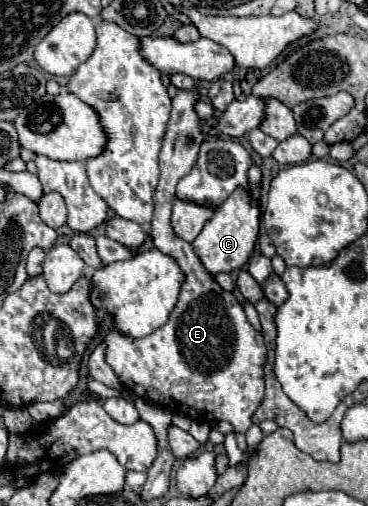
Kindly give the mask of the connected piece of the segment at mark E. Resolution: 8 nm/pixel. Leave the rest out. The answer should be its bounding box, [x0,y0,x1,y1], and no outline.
[106,92,268,432]

